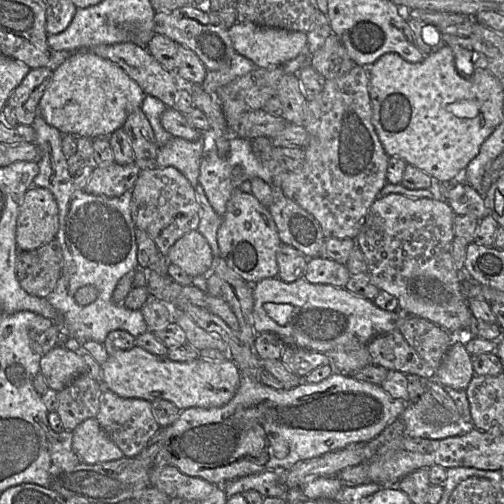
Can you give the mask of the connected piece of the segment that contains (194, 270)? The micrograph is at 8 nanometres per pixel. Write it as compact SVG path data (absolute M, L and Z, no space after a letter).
M191 230L176 240L166 257L193 278L210 273L214 256L201 233Z

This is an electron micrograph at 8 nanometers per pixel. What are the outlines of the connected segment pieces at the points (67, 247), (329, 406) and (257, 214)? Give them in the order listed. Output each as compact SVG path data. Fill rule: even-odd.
M37 106L37 115L34 119L34 122L31 125L35 131L36 137L34 140L34 143L39 149L39 160L38 160L38 165L39 165L39 173L33 180L33 185L37 187L42 187L48 189L53 196L55 197L55 200L58 204L59 208L59 228L56 234L55 239L59 242L61 249L62 249L62 254L63 254L63 268L62 268L62 273L61 276L56 284L56 287L52 293L49 294L49 296L46 297L46 299L49 301L49 303L56 309L58 310L61 315L61 324L58 324L61 328L64 328L70 333L70 336L74 337L77 339L77 341L81 344L86 342L86 341L95 341L98 343L103 344L107 335L114 330L124 330L127 331L129 334L131 334L134 337L139 336L140 334L144 333L146 330L148 330L148 327L145 323L145 320L143 318L141 310L130 310L126 308L122 303L114 303L112 299L112 295L114 292L114 289L119 282L119 280L126 275L129 272L133 272L138 268L138 261L137 261L137 242L135 238L135 225L133 223L132 217L131 217L131 199L132 199L132 190L128 190L125 193L123 193L119 197L115 198L109 198L106 196L102 195L93 195L90 193L87 193L84 189L80 190L76 188L73 184L73 175L69 172L68 169L68 164L67 164L67 158L63 154L62 151L62 133L55 127L49 125L40 114L38 114L38 106ZM86 285L93 285L97 288L98 290L98 297L97 299L87 305L80 305L79 303L76 302L74 299L74 294L75 292L81 288L82 286Z
M333 372L319 383L302 381L289 390L273 389L241 373L239 387L226 405L182 410L175 422L161 428L163 447L158 453L158 462L175 466L182 473L202 478L213 485L223 485L267 470L287 471L299 461L375 438L400 417L405 407L404 400L392 398L380 385L360 381L338 372Z
M236 188L232 192L217 231L217 243L227 265L244 281L254 285L278 275L277 251L281 245L276 225L269 213L252 194Z

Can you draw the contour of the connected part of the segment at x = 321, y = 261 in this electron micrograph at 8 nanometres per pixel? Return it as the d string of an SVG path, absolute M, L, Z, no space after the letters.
M318 256L308 259L303 278L312 284L345 288L351 276L345 264Z

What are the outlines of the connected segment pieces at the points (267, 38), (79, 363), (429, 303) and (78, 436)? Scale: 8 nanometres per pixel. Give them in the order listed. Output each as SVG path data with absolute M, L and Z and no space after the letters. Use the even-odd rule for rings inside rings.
M236 22L228 28L234 49L258 67L281 65L307 49L307 33Z
M56 346L41 357L40 372L48 387L58 392L85 372L85 363L79 352Z
M389 194L373 202L355 241L365 257L372 284L398 300L398 311L403 315L428 320L452 334L455 339L466 339L475 336L475 320L462 290L462 275L455 269L451 255L455 238L454 217L450 205L442 198L411 199L400 194Z
M89 418L72 430L72 448L80 461L97 464L124 456L119 447L100 427L96 418Z

